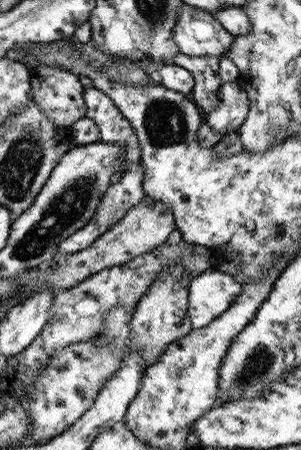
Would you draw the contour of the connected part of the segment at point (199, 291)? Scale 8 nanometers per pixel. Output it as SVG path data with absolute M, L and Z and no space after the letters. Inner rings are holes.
M210 268L191 279L187 314L194 328L209 325L221 316L243 290L243 283L219 269Z

